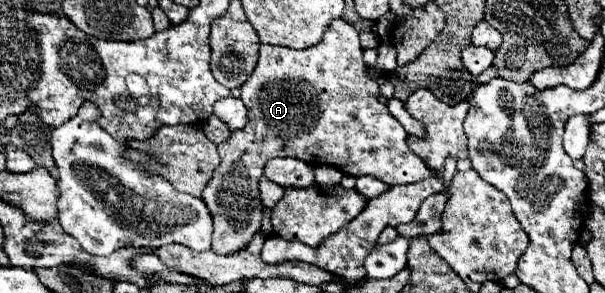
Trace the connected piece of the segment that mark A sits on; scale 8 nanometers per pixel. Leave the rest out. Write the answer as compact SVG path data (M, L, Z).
M343 19L331 21L325 37L311 49L297 51L263 43L259 47L257 67L241 87L241 101L249 111L249 123L245 125L245 129L231 133L231 137L217 147L221 163L203 189L203 201L205 205L209 205L209 213L213 217L211 249L217 255L237 253L237 249L245 249L245 245L259 231L263 219L263 203L259 199L257 183L263 175L263 165L273 157L295 157L313 167L333 165L345 175L373 175L387 185L415 183L431 177L431 169L425 165L425 161L407 147L405 129L395 121L387 105L377 101L377 97L379 85L367 75L359 35L355 27L351 27Z

